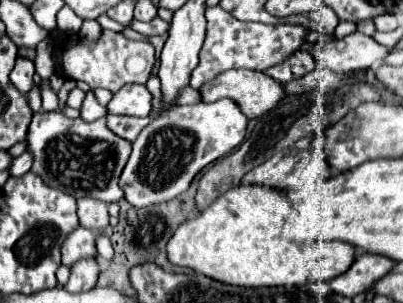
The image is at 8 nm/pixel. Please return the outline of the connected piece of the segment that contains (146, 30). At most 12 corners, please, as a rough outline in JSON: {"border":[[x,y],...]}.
{"border":[[155,17],[149,23],[133,19],[129,27],[141,35],[163,35],[169,23]]}

